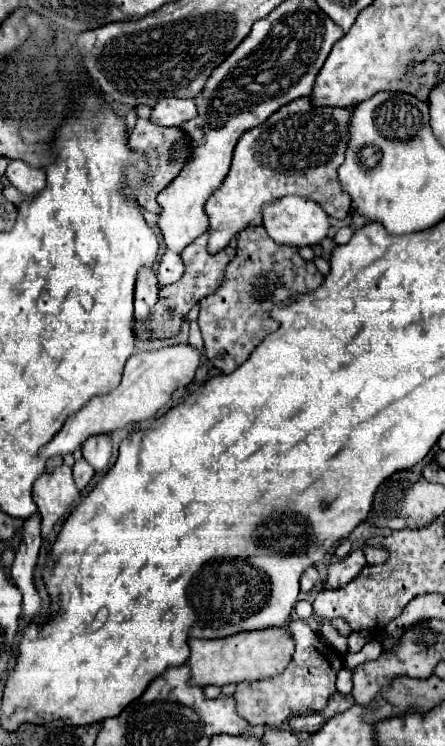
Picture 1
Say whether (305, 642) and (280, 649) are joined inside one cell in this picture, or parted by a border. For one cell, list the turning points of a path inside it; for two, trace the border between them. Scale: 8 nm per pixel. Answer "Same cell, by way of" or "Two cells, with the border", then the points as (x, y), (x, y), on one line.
Two cells, with the border (237, 684), (266, 680), (277, 677), (284, 672), (288, 663), (292, 660), (292, 655), (295, 651), (295, 645), (290, 632), (287, 630), (287, 626)

